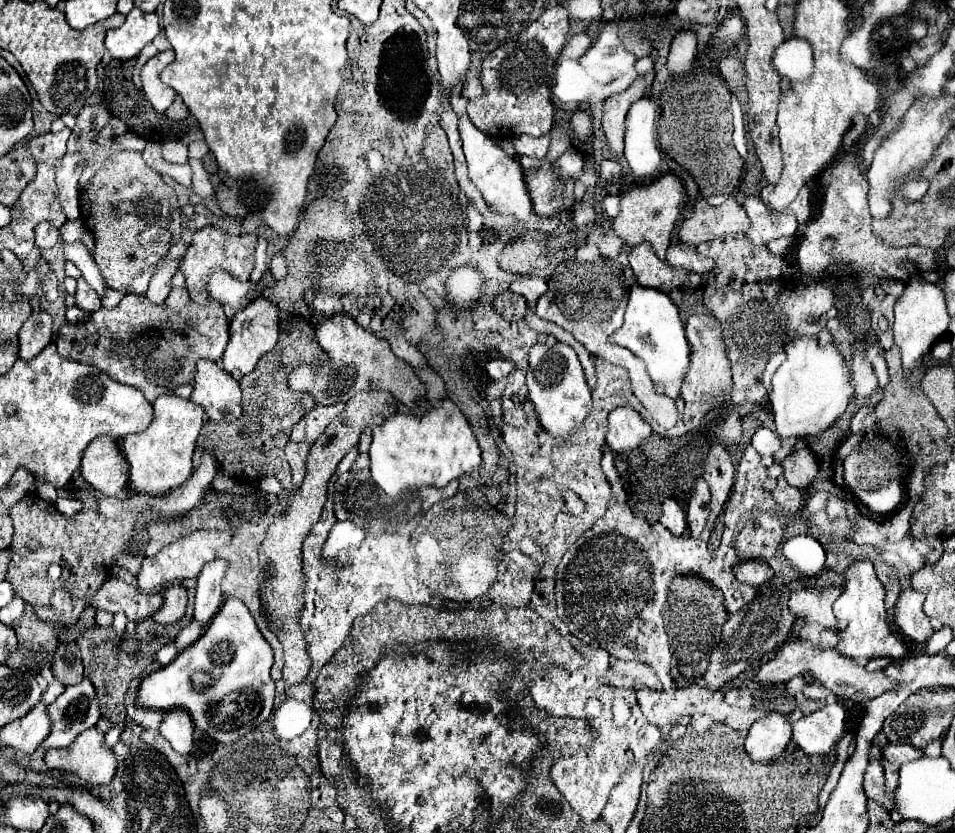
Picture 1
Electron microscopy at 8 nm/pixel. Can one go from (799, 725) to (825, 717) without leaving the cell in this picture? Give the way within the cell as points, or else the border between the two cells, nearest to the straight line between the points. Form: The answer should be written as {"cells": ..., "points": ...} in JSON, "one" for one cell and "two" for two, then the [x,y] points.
{"cells":"one","points":[[810,719]]}

